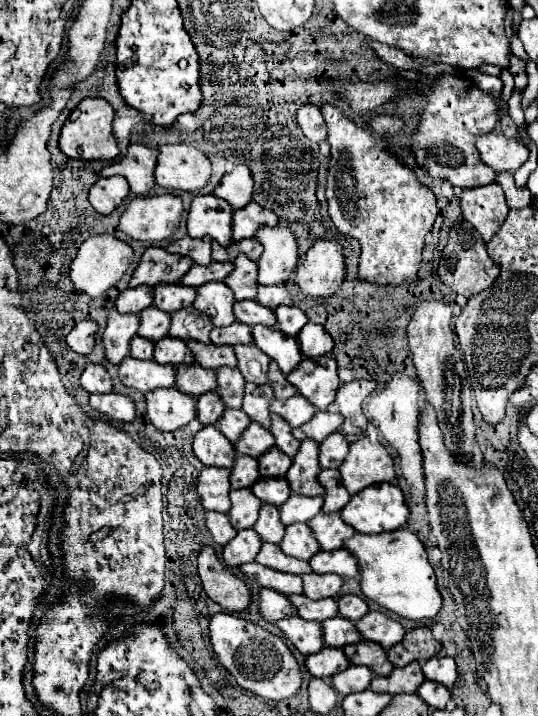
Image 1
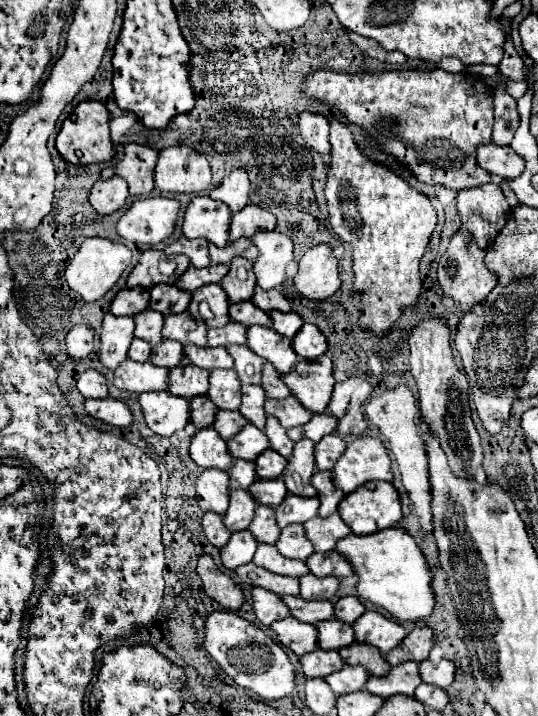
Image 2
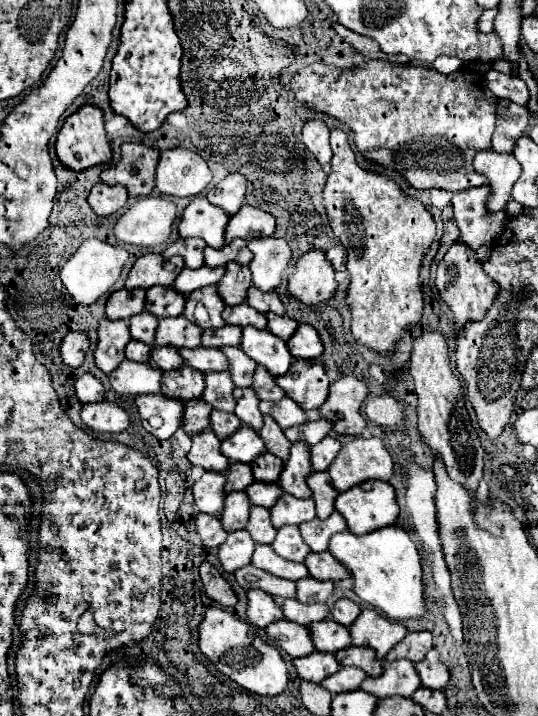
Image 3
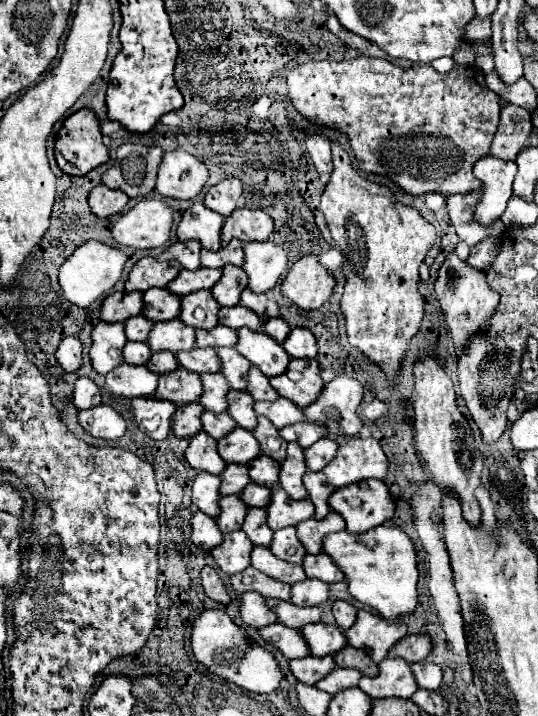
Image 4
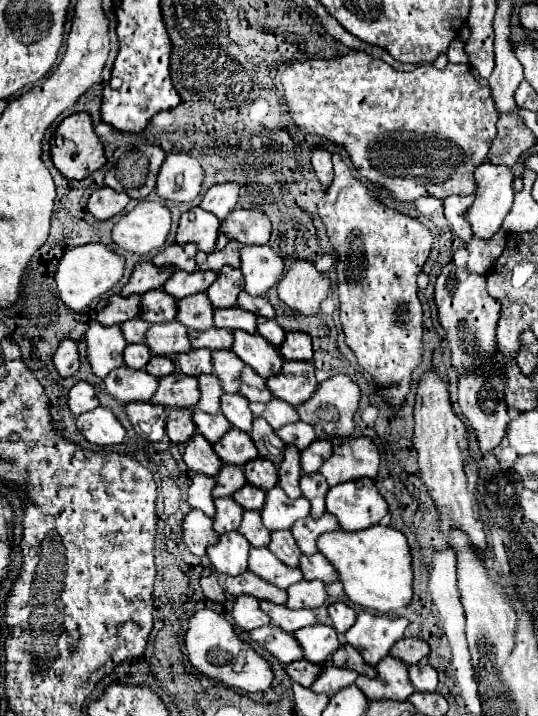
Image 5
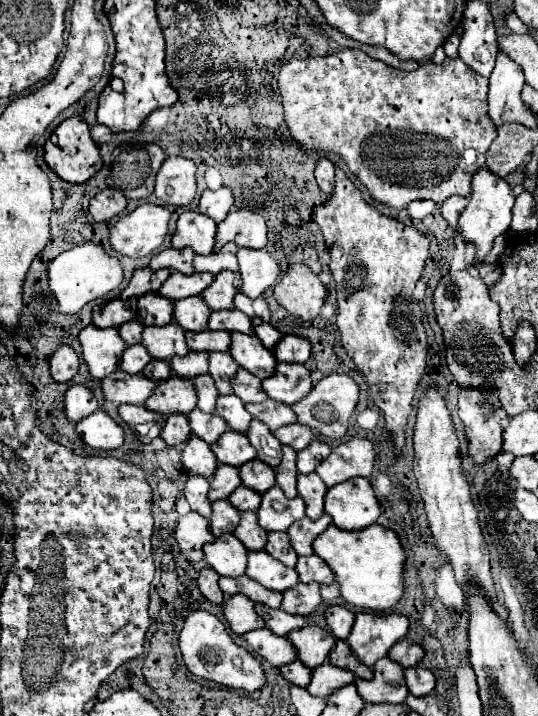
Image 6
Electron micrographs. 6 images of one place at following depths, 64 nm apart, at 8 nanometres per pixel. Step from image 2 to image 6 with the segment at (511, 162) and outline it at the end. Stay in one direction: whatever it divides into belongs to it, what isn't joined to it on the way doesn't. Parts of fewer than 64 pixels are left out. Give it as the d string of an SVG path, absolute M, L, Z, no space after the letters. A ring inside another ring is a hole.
M480 168L480 172L476 172L476 176L472 180L470 202L458 220L460 236L466 242L474 242L478 246L478 254L476 254L478 262L484 260L484 256L490 252L494 238L508 230L512 206L514 206L514 194L512 194L512 186L506 182L506 178L500 178L494 172L488 172L488 168Z

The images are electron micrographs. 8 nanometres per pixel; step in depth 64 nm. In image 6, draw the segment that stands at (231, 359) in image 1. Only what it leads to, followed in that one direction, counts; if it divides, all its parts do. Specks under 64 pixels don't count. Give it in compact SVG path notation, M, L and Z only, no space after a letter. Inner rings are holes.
M188 352L186 356L174 356L170 360L172 370L182 378L192 378L208 372L208 352Z

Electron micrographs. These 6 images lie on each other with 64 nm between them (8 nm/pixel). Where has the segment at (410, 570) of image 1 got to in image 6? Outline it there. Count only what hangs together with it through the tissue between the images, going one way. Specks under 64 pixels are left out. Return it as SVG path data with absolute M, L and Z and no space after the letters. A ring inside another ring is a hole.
M372 524L368 528L346 532L336 526L324 530L312 544L314 554L318 554L336 574L342 598L358 608L384 612L394 608L404 596L404 566L406 554L400 538L390 528Z

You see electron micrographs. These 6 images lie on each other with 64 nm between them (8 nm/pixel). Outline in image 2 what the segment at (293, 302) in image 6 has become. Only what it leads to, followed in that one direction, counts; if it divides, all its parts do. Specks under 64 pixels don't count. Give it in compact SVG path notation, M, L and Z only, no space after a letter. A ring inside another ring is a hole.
M318 244L310 248L298 262L298 274L294 276L294 288L298 294L310 300L326 300L340 288L338 258L332 254L330 244Z

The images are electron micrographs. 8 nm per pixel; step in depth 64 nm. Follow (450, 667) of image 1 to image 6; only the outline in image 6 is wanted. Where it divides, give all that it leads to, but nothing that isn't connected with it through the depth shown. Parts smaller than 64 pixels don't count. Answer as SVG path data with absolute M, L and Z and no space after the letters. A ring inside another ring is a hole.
M412 666L404 672L404 676L406 676L406 684L410 688L410 694L414 694L414 696L432 694L436 688L434 674L424 666Z

